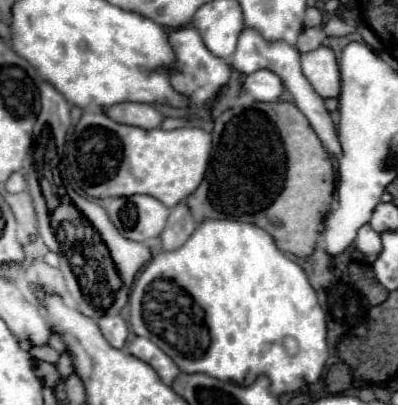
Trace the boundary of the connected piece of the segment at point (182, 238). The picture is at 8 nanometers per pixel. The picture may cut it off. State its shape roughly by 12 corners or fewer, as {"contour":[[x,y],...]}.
{"contour":[[185,202],[171,210],[161,248],[181,248],[197,228]]}

